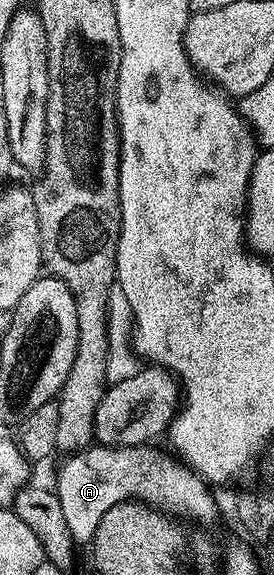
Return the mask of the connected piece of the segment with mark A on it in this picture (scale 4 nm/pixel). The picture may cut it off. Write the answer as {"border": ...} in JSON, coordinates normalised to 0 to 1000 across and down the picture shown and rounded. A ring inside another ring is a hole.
{"border":[[[332,774],[310,784],[237,793],[212,812],[212,828],[190,838],[190,852],[219,871],[219,892],[248,906],[274,946],[325,946],[350,927],[350,913],[394,885],[427,875],[515,871],[573,882],[653,904],[697,903],[708,913],[766,913],[792,892],[781,861],[748,833],[734,833],[675,805],[631,790],[602,791],[562,774],[511,777],[380,777]]]}

